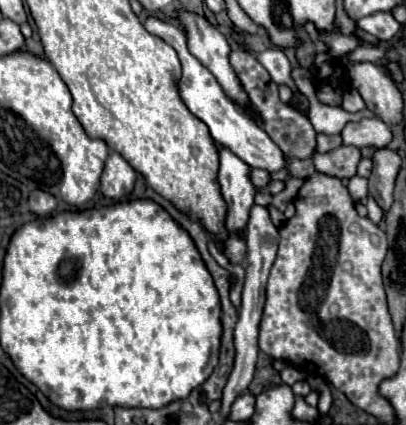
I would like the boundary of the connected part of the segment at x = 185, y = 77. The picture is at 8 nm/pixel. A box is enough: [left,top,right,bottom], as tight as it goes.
[145,16,285,172]

